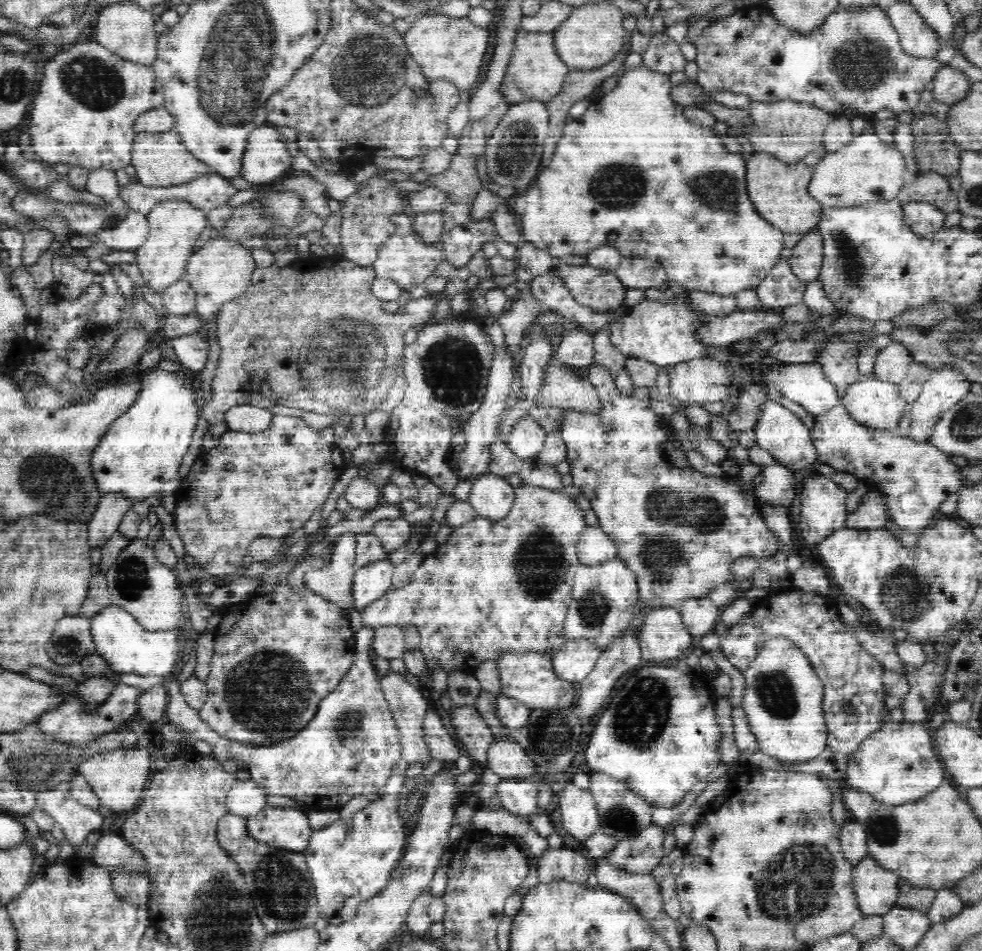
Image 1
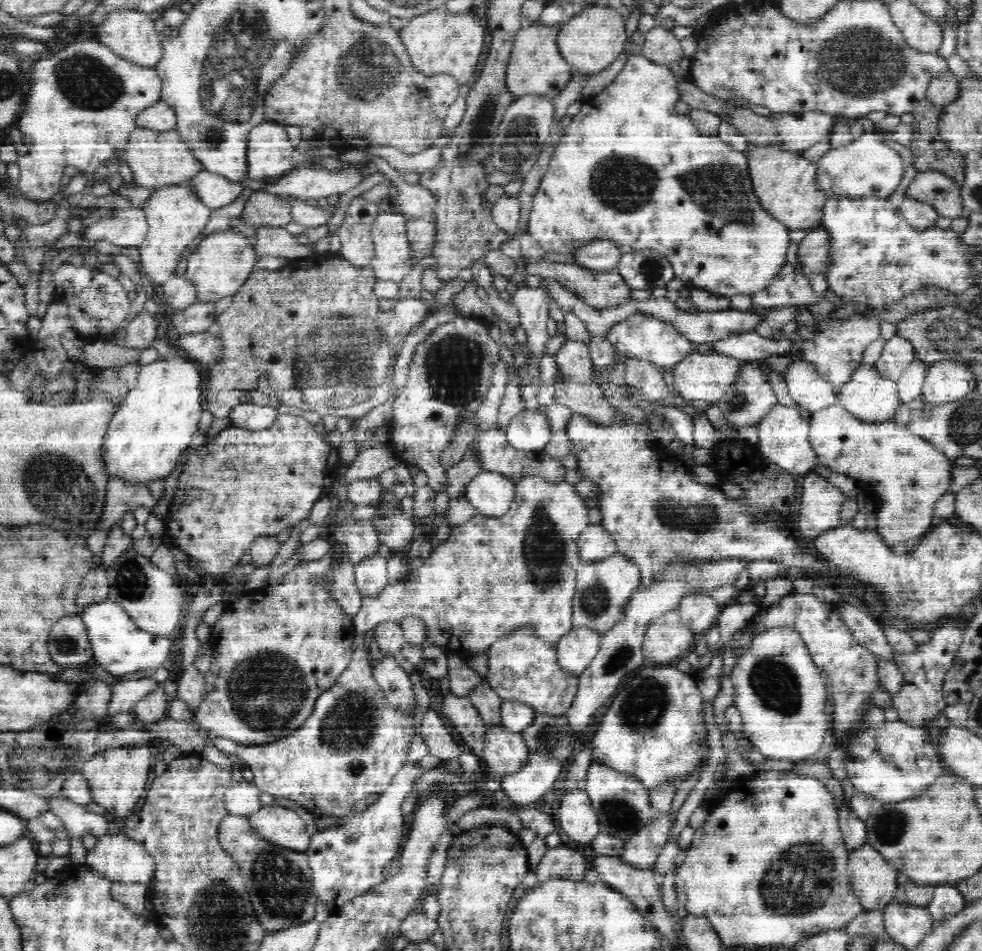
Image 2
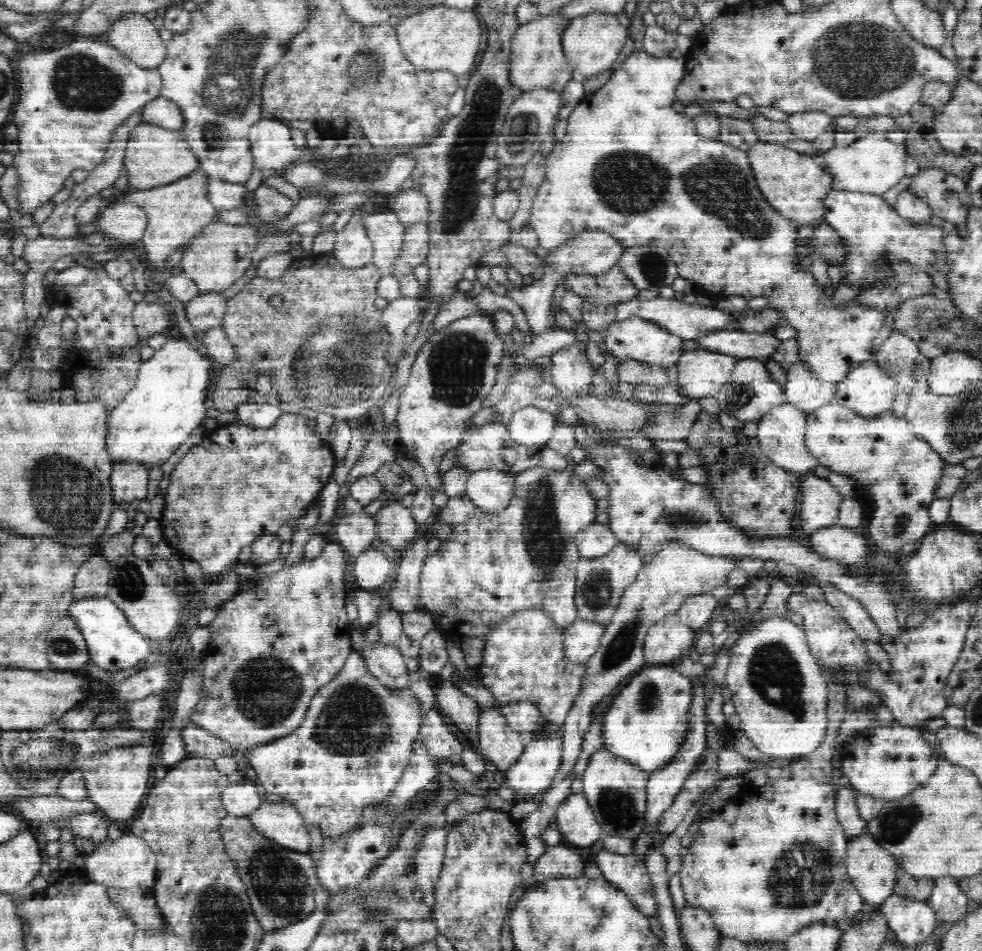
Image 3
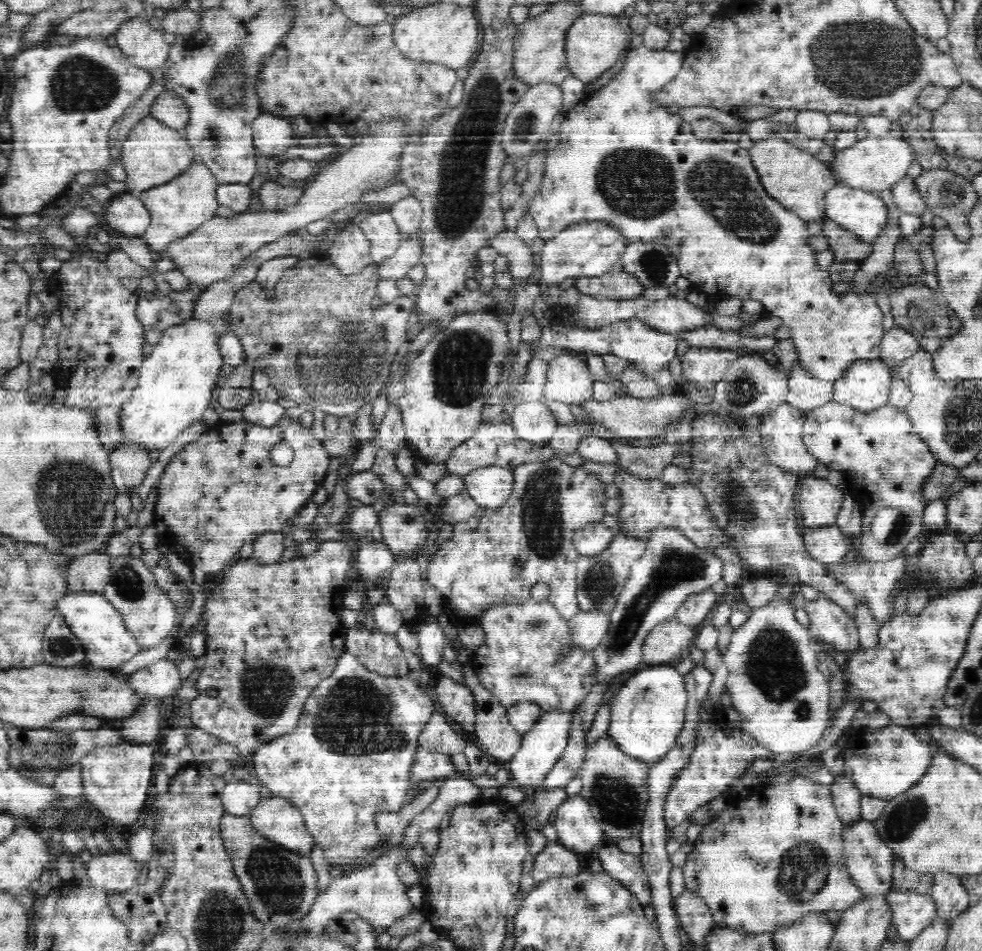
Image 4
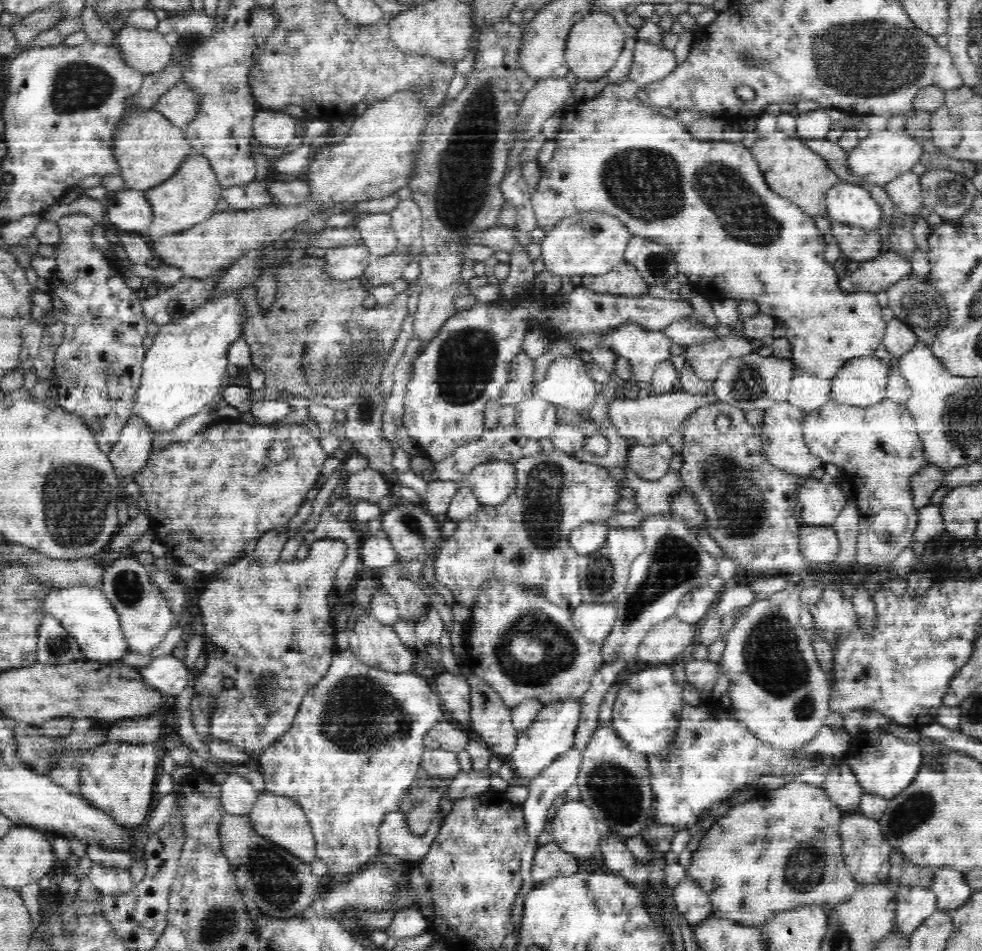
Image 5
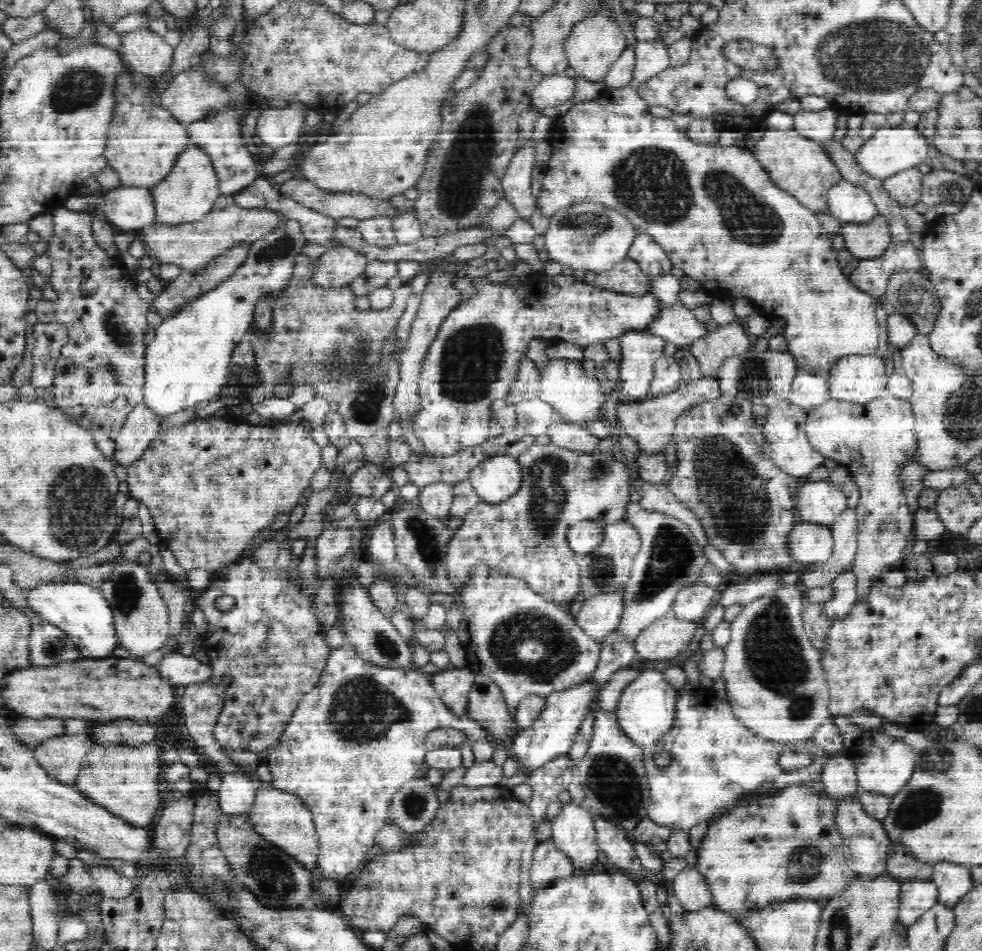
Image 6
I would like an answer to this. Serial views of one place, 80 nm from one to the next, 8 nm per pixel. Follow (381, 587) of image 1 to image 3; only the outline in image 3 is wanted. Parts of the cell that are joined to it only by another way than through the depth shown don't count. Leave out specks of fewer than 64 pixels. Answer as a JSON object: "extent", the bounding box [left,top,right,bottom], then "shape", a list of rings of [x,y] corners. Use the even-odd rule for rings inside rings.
{"extent":[354,544,395,592],"shape":[[[376,544],[364,548],[354,561],[354,574],[359,588],[368,592],[377,592],[388,580],[395,565]]]}

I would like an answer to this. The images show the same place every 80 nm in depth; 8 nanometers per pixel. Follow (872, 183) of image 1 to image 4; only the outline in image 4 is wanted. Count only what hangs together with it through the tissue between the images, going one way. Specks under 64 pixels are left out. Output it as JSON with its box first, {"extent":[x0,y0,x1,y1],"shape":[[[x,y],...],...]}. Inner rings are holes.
{"extent":[835,131,915,192],"shape":[[[890,131],[886,136],[868,135],[859,140],[852,148],[838,151],[835,158],[835,174],[837,182],[847,182],[852,188],[878,192],[890,189],[894,182],[904,177],[906,170],[915,160],[915,150],[904,137],[896,138]]]}

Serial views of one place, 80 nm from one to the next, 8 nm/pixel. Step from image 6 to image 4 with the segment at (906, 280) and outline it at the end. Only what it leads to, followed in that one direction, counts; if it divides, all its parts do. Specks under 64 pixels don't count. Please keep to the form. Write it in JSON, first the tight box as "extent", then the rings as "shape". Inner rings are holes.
{"extent":[888,285,961,352],"shape":[[[906,285],[900,288],[891,288],[888,294],[892,308],[890,311],[894,317],[894,323],[913,335],[924,350],[934,352],[940,347],[942,340],[949,335],[955,334],[961,326],[949,308],[945,296],[938,289],[929,288],[926,285]]]}

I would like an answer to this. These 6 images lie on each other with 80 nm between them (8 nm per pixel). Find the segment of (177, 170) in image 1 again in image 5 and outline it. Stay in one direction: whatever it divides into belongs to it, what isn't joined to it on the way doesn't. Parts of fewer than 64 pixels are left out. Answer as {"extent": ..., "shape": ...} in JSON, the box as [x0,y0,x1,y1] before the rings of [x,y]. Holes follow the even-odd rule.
{"extent":[112,94,193,191],"shape":[[[134,94],[125,95],[124,99],[125,106],[112,130],[112,160],[116,161],[124,186],[147,191],[170,178],[193,146],[184,127],[176,126],[166,114],[156,111],[154,107],[138,107]]]}

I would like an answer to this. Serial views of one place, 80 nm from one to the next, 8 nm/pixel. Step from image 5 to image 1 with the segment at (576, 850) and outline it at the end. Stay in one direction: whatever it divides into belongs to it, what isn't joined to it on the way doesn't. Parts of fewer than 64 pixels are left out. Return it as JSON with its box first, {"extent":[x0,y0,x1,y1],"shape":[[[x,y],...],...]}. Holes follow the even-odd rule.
{"extent":[559,782,601,843],"shape":[[[572,782],[559,792],[560,818],[564,830],[577,841],[585,843],[601,829],[593,797],[588,790],[580,790]]]}

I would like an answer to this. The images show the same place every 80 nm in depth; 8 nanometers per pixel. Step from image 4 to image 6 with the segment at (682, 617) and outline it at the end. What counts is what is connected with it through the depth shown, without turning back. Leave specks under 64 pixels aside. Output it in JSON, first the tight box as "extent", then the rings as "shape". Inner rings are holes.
{"extent":[671,582,716,622],"shape":[[[700,582],[693,583],[678,590],[671,610],[676,618],[698,622],[707,614],[708,606],[714,602],[714,596],[716,592],[712,586]]]}

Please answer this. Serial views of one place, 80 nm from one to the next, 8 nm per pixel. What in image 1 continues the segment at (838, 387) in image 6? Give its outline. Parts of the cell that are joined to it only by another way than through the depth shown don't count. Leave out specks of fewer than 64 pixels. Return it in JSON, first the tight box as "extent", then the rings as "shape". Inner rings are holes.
{"extent":[840,374,907,427],"shape":[[[860,374],[842,393],[840,402],[850,417],[872,427],[894,427],[907,403],[899,395],[896,383]]]}

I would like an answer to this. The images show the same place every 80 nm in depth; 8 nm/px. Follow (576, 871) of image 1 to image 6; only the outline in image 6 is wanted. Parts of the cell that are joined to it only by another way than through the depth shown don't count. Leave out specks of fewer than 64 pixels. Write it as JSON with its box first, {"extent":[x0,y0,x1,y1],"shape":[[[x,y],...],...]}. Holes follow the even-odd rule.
{"extent":[530,841,576,892],"shape":[[[553,841],[542,842],[534,848],[534,858],[530,862],[530,885],[538,892],[554,884],[561,878],[568,878],[576,869]]]}

